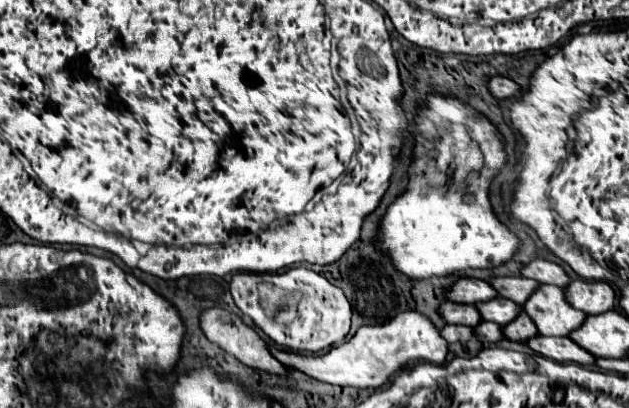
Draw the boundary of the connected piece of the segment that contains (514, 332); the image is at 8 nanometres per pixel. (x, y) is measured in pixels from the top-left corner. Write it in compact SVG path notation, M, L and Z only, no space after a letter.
M520 312L510 324L502 326L502 334L508 340L526 340L538 334L538 330L534 330L534 322L530 322L526 312Z

